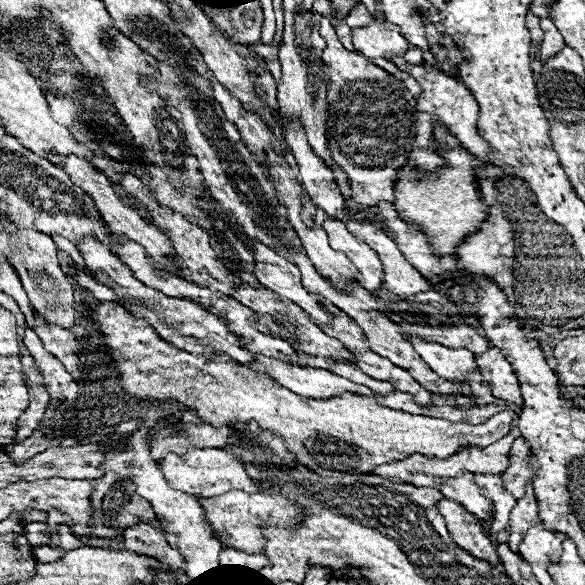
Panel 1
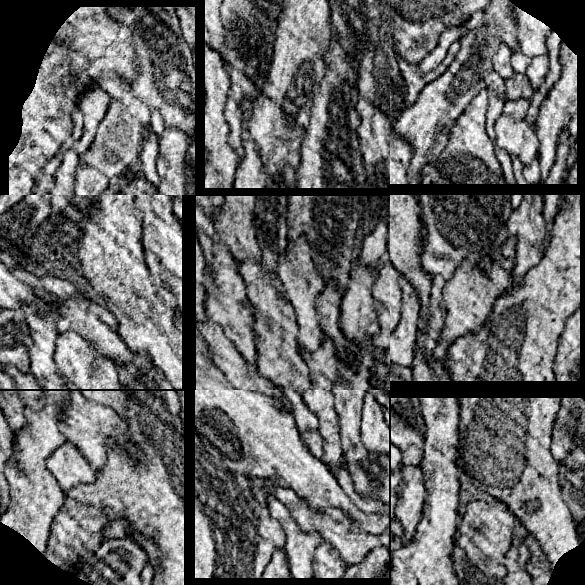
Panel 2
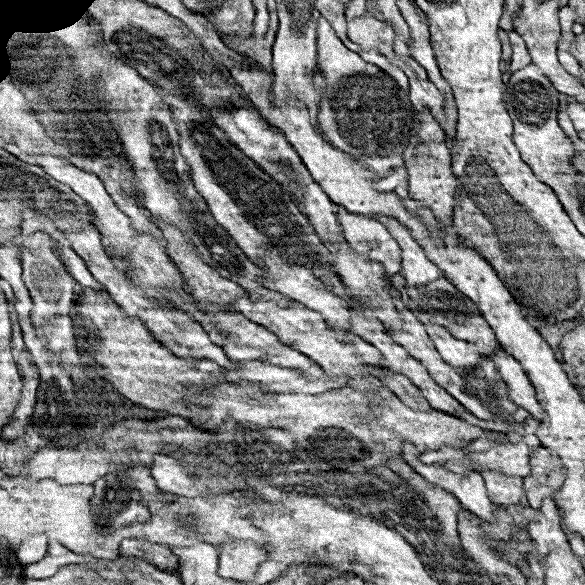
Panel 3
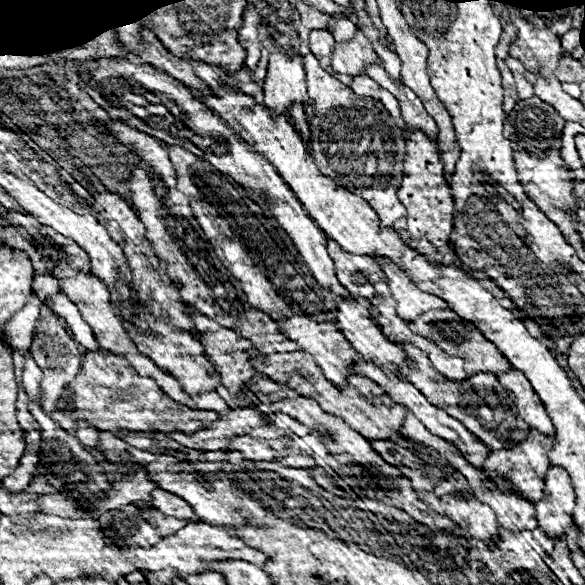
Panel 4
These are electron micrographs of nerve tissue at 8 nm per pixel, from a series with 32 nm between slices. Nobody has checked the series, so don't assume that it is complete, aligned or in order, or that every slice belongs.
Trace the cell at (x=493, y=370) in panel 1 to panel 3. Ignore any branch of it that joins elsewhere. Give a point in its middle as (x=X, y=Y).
(x=521, y=391)

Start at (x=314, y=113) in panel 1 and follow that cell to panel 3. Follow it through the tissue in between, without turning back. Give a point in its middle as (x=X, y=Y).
(x=294, y=54)

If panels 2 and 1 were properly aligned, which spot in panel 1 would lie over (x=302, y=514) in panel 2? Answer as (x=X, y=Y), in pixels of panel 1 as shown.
(x=440, y=464)

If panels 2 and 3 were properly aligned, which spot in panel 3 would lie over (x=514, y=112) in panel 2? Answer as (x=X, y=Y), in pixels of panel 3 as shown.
(x=357, y=16)

